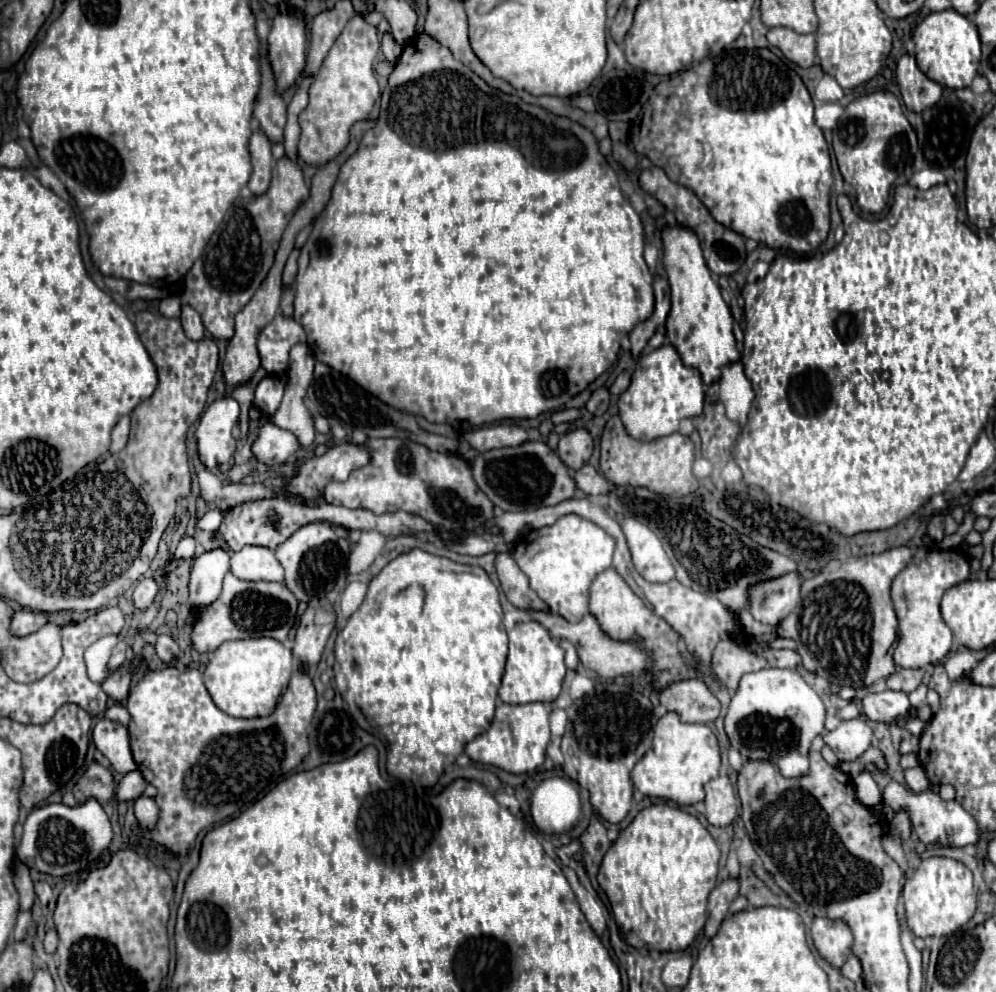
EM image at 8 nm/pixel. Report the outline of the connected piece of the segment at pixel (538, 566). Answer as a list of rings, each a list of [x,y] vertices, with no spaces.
[[[564,515],[554,525],[524,535],[512,555],[550,611],[576,623],[588,613],[588,587],[600,571],[612,565],[612,553],[614,541],[604,529],[584,517]]]

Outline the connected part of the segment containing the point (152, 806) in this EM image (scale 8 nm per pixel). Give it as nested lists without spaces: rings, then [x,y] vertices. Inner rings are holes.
[[[138,797],[134,801],[134,813],[138,819],[138,825],[144,829],[154,829],[158,821],[158,805],[150,797]]]

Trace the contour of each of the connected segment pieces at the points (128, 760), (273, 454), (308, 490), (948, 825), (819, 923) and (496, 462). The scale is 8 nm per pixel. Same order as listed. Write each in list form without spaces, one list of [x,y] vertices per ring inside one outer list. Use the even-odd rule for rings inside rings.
[[[102,717],[92,729],[92,739],[94,739],[98,751],[110,761],[110,765],[118,773],[124,775],[124,773],[136,769],[136,763],[134,763],[132,751],[130,751],[128,729],[124,725]]]
[[[266,421],[258,429],[258,437],[252,445],[252,453],[264,465],[278,465],[284,463],[298,447],[300,445],[292,433],[280,429],[272,421]]]
[[[338,443],[330,447],[322,457],[308,459],[294,475],[288,491],[302,495],[306,499],[320,499],[324,485],[330,479],[346,481],[354,469],[360,469],[372,461],[366,445],[358,443]]]
[[[890,781],[884,787],[884,803],[892,807],[894,811],[906,811],[914,833],[922,843],[938,843],[938,845],[950,845],[950,847],[966,847],[974,845],[978,841],[978,825],[970,813],[966,813],[956,801],[944,801],[938,793],[926,789],[926,791],[910,791],[906,785],[898,781]]]
[[[816,917],[810,927],[810,935],[816,951],[832,965],[842,967],[852,947],[852,931],[844,921],[832,921],[828,917]]]
[[[526,441],[518,447],[480,453],[472,461],[472,473],[480,489],[484,489],[490,501],[502,511],[532,511],[544,505],[556,505],[576,493],[576,485],[560,457],[544,441]]]

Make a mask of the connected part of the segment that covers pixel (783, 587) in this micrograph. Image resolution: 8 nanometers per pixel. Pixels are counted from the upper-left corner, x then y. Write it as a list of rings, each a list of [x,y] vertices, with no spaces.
[[[800,573],[766,579],[748,589],[750,613],[756,621],[778,625],[800,599]]]

